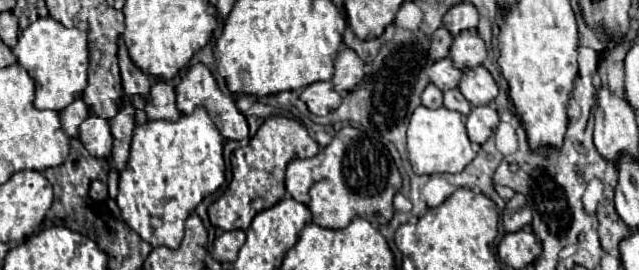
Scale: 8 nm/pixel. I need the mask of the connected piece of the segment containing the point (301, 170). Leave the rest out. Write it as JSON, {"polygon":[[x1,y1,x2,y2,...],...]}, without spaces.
{"polygon":[[345,126,317,156,291,160,285,172,285,186,291,198,311,210,313,222,319,226,345,228,355,216,369,218,369,222,381,226,395,214,393,196,401,188,401,176,393,156,379,140,353,126]]}

